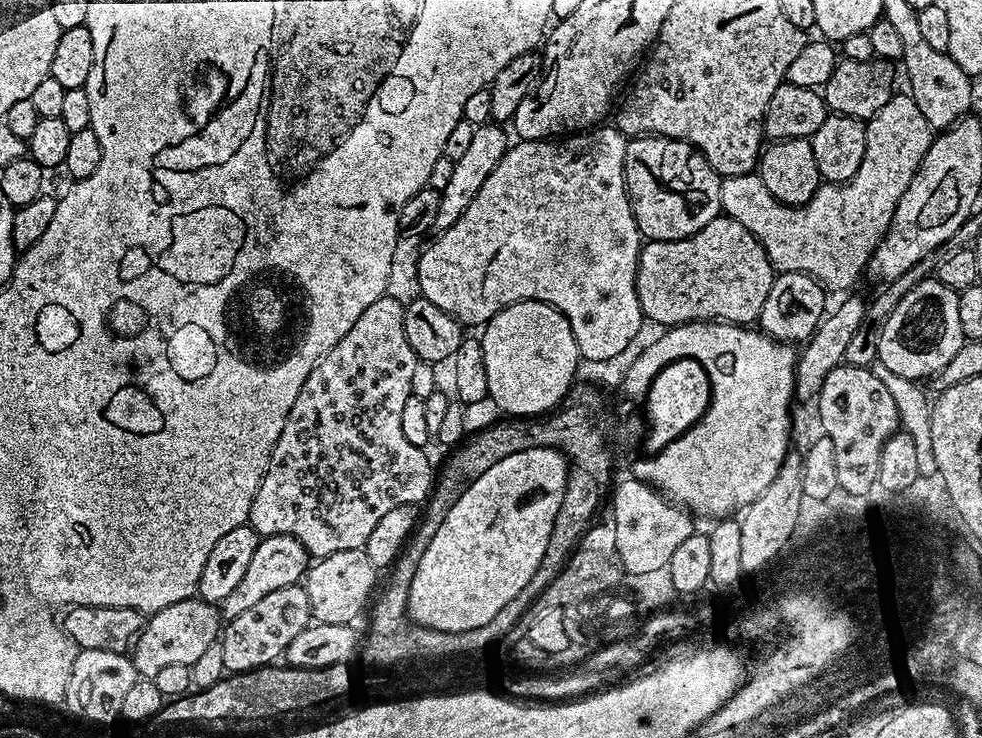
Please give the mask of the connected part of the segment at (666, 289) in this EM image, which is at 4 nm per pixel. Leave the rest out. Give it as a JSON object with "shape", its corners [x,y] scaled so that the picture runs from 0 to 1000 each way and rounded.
{"shape":[[[739,291],[728,293],[715,312],[693,325],[660,325],[653,335],[650,360],[648,362],[648,392],[650,409],[656,421],[657,435],[672,442],[702,439],[708,434],[731,434],[738,440],[765,440],[773,435],[776,413],[784,398],[784,388],[788,378],[788,364],[780,339],[756,306],[756,301],[747,301],[747,295]]]}

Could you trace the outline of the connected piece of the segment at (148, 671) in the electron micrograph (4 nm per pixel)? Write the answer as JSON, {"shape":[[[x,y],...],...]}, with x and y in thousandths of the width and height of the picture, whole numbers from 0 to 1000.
{"shape":[[[188,810],[185,816],[177,816],[177,821],[158,825],[150,836],[146,855],[136,869],[136,896],[142,915],[154,919],[169,902],[202,897],[202,890],[215,873],[221,871],[225,856],[225,825],[209,813]]]}

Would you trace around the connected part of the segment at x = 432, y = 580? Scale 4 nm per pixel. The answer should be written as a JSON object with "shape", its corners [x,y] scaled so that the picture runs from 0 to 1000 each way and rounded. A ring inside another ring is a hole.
{"shape":[[[551,606],[532,610],[530,614],[519,615],[509,626],[503,626],[497,637],[485,650],[480,652],[469,665],[466,676],[458,686],[458,691],[450,702],[450,713],[438,729],[438,740],[434,740],[434,751],[430,751],[430,762],[426,762],[426,772],[422,775],[422,783],[415,790],[415,833],[429,851],[441,851],[443,856],[478,856],[484,851],[495,848],[519,810],[523,810],[538,793],[540,783],[548,772],[548,762],[552,762],[552,751],[556,751],[556,740],[560,734],[560,718],[564,718],[564,702],[568,696],[568,686],[574,679],[574,665],[578,657],[578,641],[580,623],[570,608],[565,606]]]}

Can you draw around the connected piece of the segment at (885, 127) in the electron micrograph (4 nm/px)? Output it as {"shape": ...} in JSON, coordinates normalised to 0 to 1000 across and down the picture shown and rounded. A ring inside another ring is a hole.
{"shape":[[[911,126],[903,141],[881,169],[882,209],[874,233],[934,233],[951,188],[947,173],[926,126]]]}

